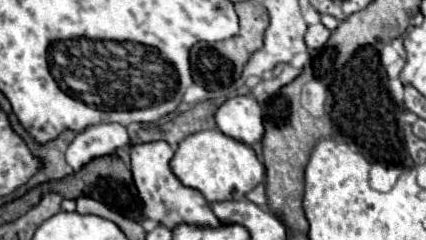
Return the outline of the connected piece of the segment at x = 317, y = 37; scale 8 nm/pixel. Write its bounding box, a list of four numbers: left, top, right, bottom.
[305,23,331,49]

